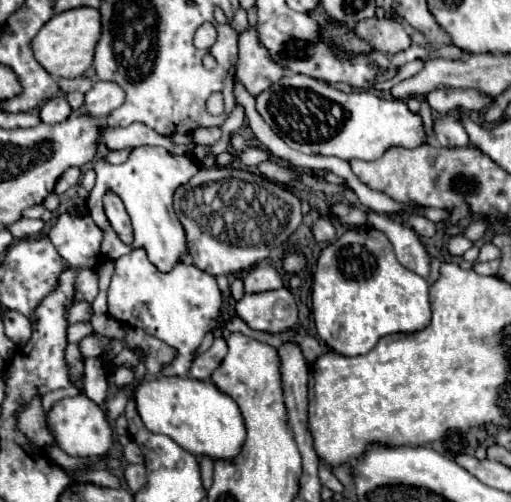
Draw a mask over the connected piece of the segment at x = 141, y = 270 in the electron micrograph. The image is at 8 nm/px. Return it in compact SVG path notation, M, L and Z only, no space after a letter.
M135 248L115 260L115 272L107 294L109 316L127 326L139 326L177 350L177 358L163 368L165 376L185 376L189 372L195 350L203 336L217 326L221 308L221 292L213 276L185 262L177 262L171 272L159 272L149 262L143 248Z

